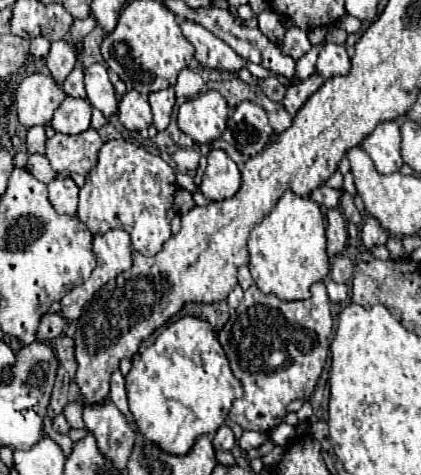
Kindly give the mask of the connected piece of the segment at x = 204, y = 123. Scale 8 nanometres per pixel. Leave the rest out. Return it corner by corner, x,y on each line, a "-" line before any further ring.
217,91
201,93
179,107
179,129
197,145
209,145
219,139
229,119
229,105

